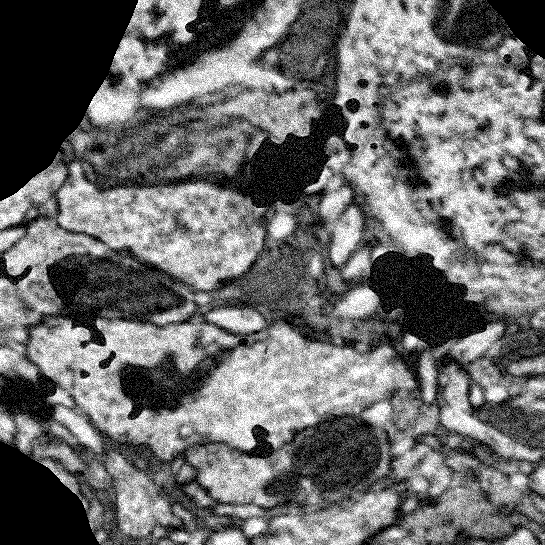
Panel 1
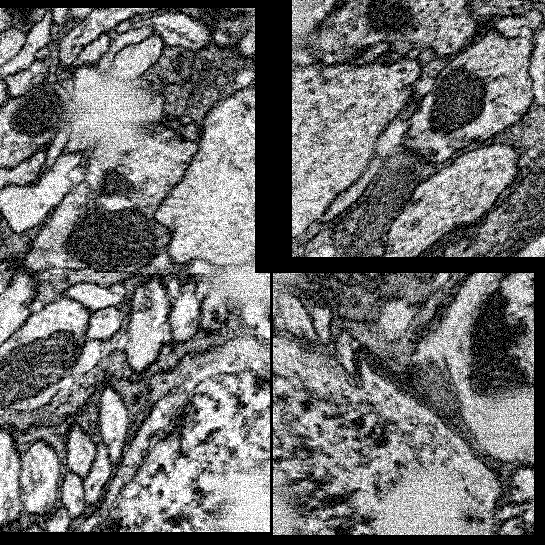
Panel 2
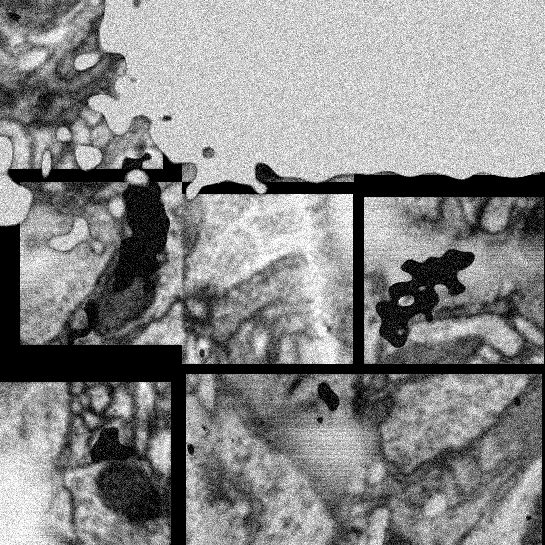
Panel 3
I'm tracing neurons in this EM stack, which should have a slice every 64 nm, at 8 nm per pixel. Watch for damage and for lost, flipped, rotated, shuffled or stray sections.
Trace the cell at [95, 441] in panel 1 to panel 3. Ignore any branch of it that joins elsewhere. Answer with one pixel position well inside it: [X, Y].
[54, 186]

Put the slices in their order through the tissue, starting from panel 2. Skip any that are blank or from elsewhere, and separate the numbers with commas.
2, 3, 1

